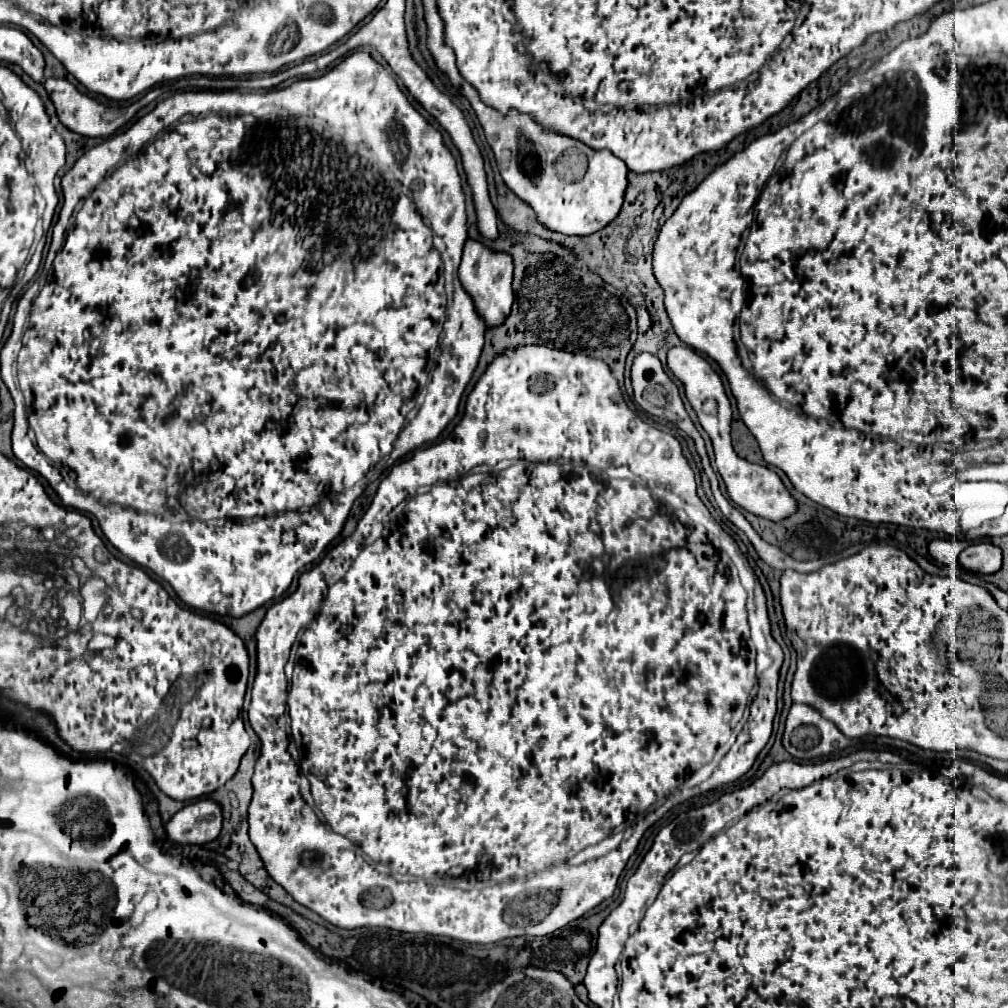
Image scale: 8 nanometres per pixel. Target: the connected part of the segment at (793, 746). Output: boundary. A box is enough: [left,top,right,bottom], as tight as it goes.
[783,703,855,759]

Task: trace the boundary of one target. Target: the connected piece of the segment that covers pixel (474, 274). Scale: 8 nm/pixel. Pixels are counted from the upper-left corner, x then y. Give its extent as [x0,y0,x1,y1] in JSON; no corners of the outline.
[459,239,513,329]

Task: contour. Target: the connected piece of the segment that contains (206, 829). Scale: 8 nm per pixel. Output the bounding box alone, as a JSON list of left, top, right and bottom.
[167,799,223,845]

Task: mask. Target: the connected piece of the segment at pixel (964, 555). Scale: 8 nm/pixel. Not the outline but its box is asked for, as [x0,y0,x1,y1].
[957,541,1001,575]

